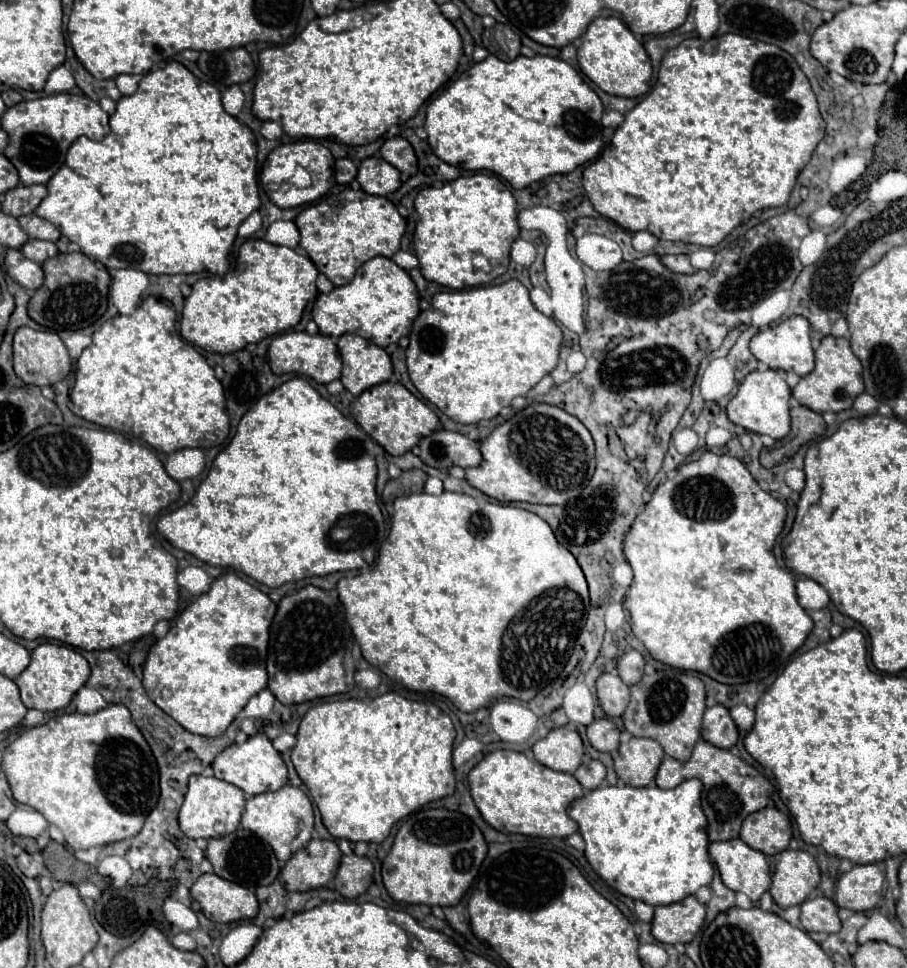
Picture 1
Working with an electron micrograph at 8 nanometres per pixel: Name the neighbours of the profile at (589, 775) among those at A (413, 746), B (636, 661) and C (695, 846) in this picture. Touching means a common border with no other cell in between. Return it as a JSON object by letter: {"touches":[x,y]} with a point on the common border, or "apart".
{"A":"apart","B":"apart","C":{"touches":[595,787]}}

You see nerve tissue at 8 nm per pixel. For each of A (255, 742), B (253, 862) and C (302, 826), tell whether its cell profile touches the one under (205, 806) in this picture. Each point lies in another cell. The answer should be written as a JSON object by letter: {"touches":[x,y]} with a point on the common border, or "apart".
{"A":{"touches":[232,785]},"B":{"touches":[223,835]},"C":{"touches":[242,812]}}

